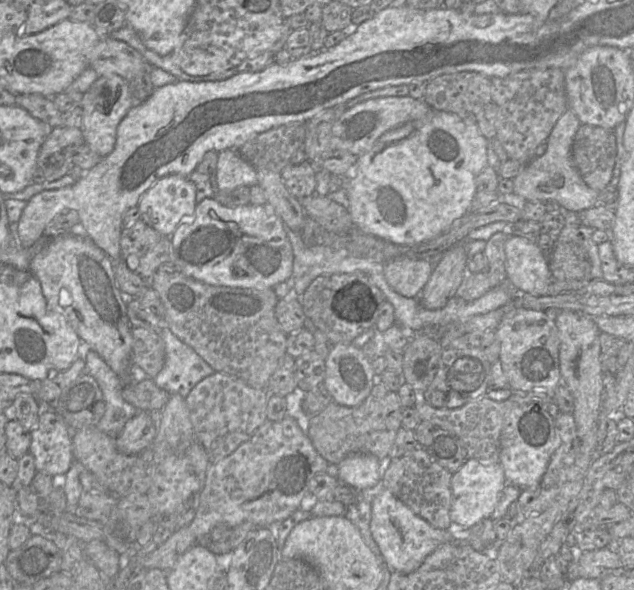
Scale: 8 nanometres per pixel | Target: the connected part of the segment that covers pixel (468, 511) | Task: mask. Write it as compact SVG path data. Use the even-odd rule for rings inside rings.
M470 458L452 474L450 509L451 522L464 528L471 529L485 518L489 518L494 511L502 491L507 484L504 469L500 463L485 464Z

